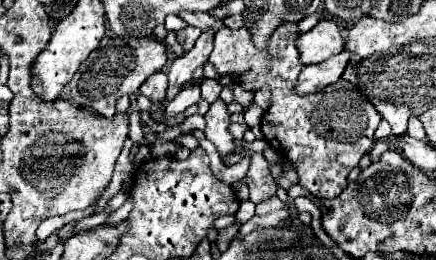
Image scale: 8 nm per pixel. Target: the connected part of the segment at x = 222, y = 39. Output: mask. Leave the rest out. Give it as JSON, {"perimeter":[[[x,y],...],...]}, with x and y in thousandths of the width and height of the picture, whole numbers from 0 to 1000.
{"perimeter":[[[649,92],[626,123],[612,200],[599,200],[580,177],[576,131],[562,108],[507,108],[493,131],[493,185],[479,238],[502,292],[544,277],[562,346],[585,354],[603,331],[622,338],[622,408],[599,454],[599,500],[612,546],[677,638],[686,708],[713,754],[768,762],[796,715],[800,662],[823,631],[828,600],[851,577],[860,546],[856,508],[874,469],[874,438],[865,438],[814,327],[787,304],[778,315],[778,346],[759,338],[709,369],[677,362],[672,331],[695,262],[677,185],[681,138],[677,92]]]}

